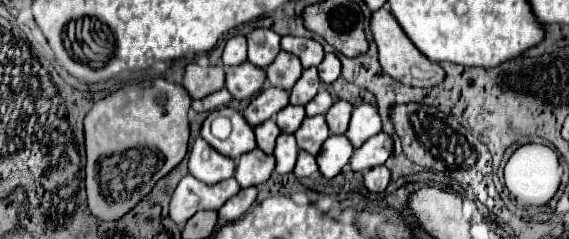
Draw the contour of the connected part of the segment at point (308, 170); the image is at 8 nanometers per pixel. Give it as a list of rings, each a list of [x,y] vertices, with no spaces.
[[[299,152],[299,158],[297,158],[297,164],[295,164],[295,176],[297,178],[303,178],[303,176],[309,176],[309,174],[313,174],[317,170],[317,162],[315,162],[315,158],[309,154],[309,152]]]

